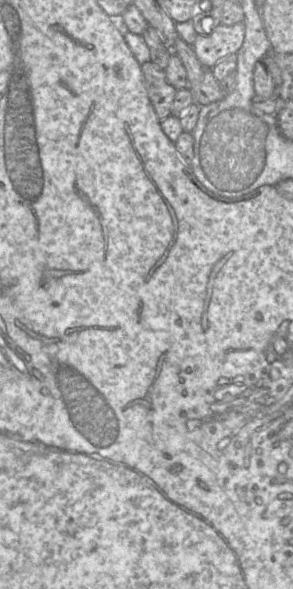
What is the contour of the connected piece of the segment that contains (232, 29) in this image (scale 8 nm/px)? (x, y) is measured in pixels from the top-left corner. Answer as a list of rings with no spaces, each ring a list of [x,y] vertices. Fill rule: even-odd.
[[[243,23],[218,25],[208,35],[196,35],[191,46],[202,66],[211,69],[224,57],[236,54],[244,37]]]

